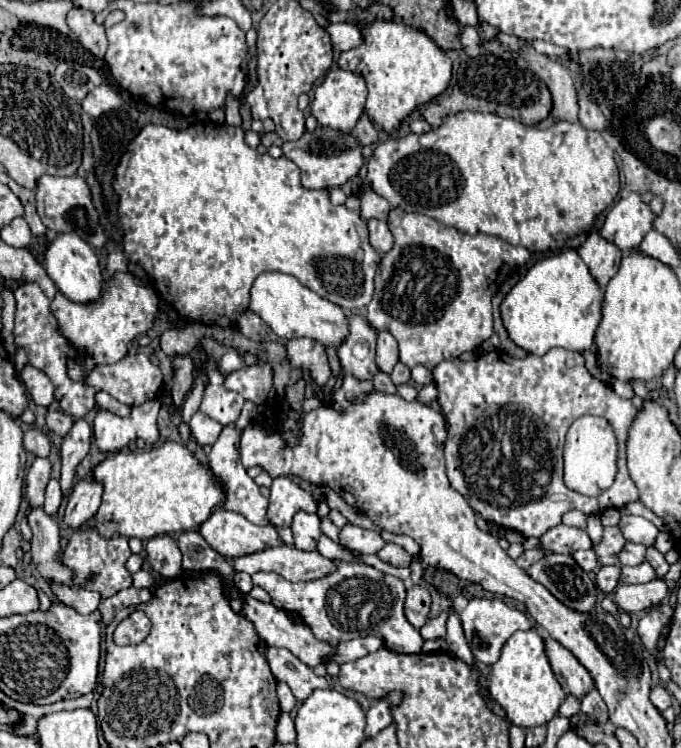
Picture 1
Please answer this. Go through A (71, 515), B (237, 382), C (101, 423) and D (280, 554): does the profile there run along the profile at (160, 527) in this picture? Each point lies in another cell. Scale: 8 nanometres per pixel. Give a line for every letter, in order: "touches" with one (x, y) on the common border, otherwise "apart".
A: touches (101, 495)
B: apart
C: touches (118, 450)
D: apart

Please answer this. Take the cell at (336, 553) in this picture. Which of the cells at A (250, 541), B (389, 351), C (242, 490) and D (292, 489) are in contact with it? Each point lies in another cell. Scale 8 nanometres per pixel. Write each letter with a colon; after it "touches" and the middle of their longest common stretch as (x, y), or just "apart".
A: apart
B: apart
C: apart
D: apart

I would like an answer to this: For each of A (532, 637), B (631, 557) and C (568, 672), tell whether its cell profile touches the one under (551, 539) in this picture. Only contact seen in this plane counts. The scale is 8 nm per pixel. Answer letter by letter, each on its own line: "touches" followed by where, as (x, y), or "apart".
A: apart
B: apart
C: apart

